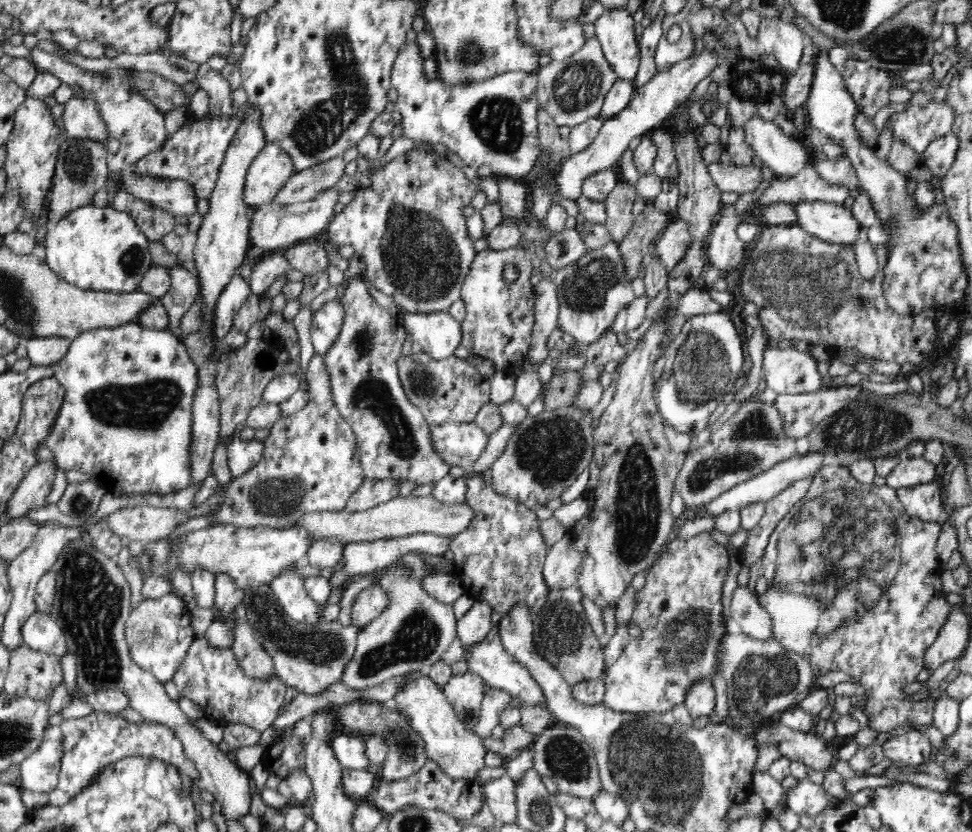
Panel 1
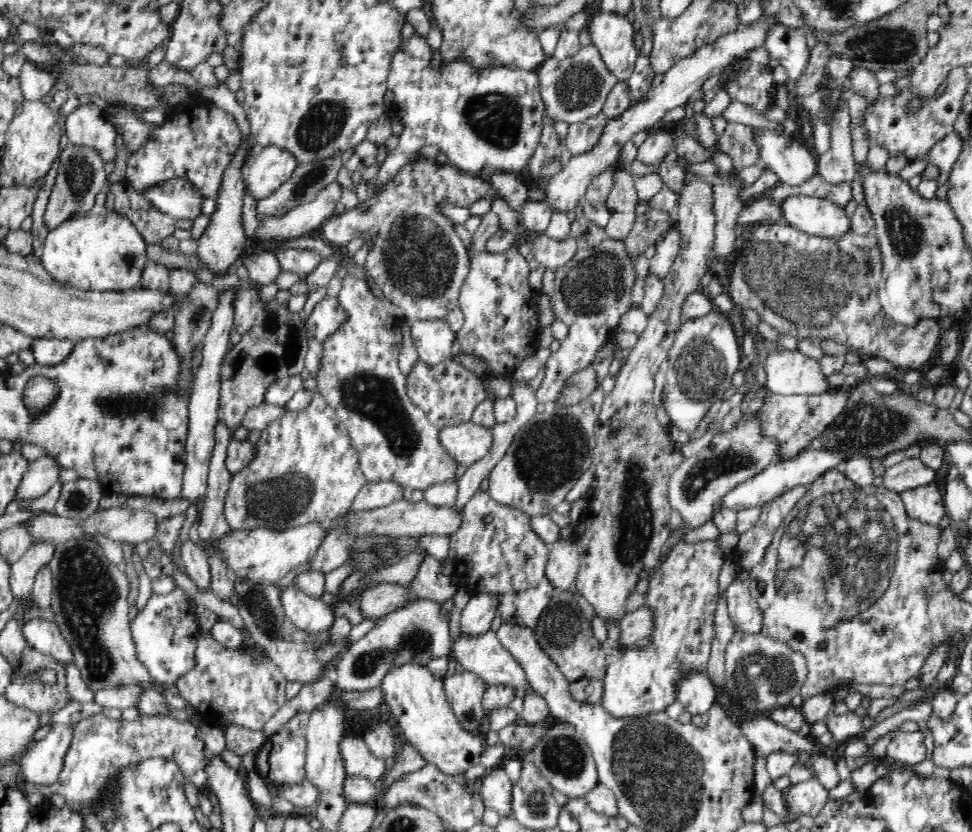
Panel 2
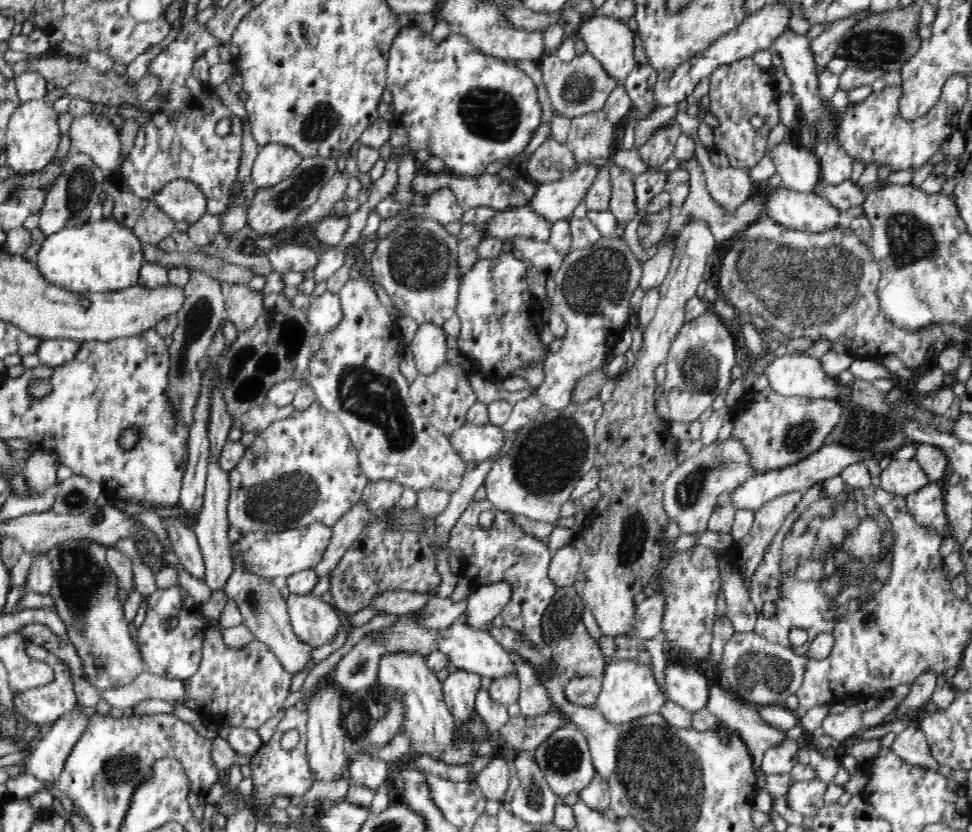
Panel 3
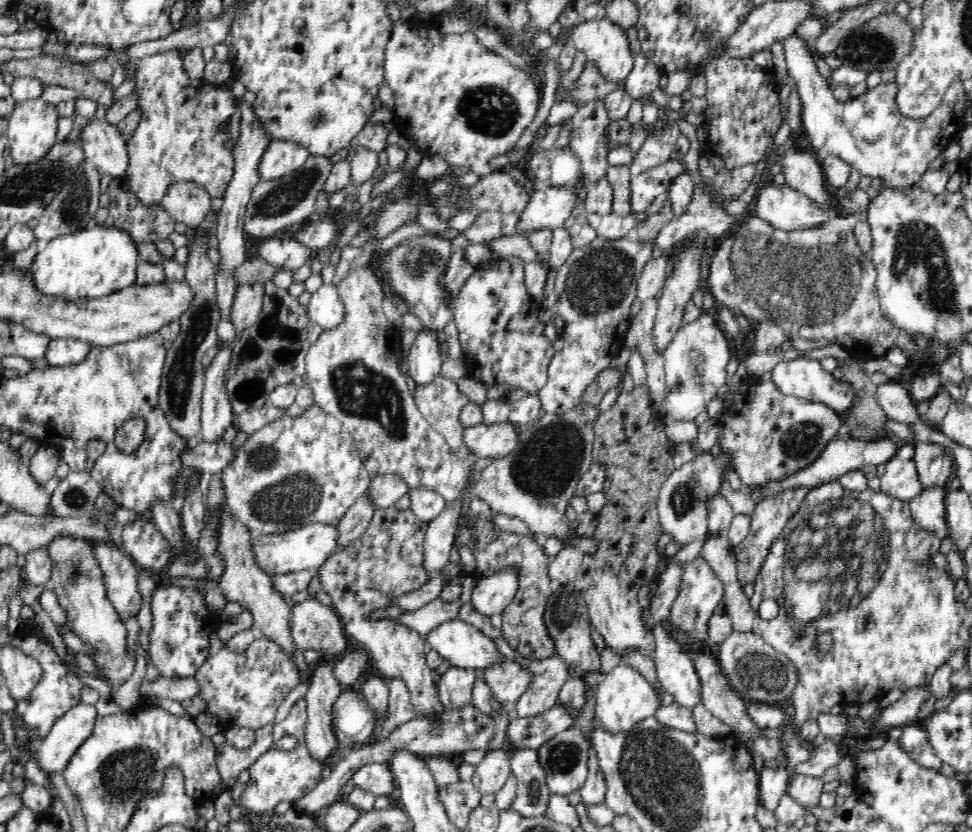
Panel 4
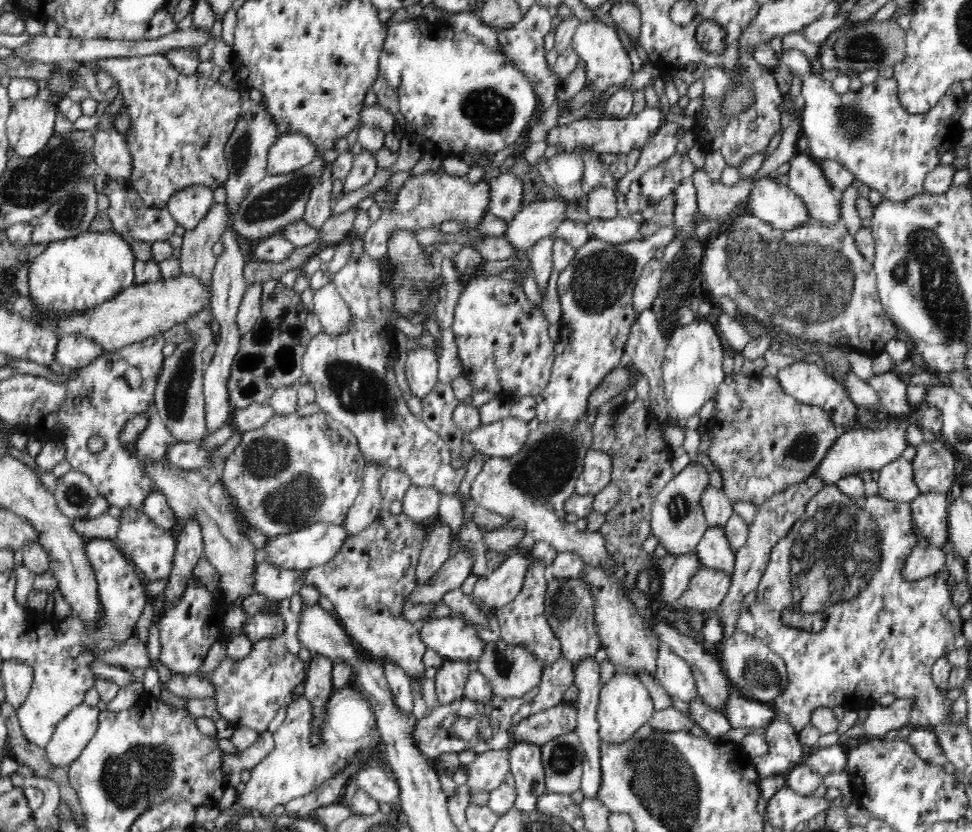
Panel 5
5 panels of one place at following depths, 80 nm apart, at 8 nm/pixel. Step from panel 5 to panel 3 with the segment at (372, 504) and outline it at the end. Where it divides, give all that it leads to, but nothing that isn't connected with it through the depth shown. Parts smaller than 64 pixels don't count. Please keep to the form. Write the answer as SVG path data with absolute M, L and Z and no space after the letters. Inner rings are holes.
M359 502L346 511L337 524L331 527L333 536L330 545L327 547L322 561L319 561L313 569L320 579L328 576L329 572L338 566L338 562L341 562L342 556L346 554L348 548L367 528L373 515L374 513L364 503Z

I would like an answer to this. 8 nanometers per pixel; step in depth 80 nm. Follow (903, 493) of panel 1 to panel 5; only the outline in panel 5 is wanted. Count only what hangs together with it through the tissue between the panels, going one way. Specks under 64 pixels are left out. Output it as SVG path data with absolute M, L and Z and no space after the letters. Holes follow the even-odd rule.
M941 492L920 493L911 503L913 522L921 532L925 541L935 548L947 544L949 495Z

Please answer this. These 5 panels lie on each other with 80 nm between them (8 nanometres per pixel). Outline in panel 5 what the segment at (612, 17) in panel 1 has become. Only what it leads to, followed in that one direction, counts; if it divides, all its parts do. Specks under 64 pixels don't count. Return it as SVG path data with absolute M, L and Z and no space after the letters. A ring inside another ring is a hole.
M594 19L577 26L571 46L576 55L586 63L586 84L583 90L574 96L569 105L564 108L565 112L579 110L593 97L604 92L610 93L612 90L621 87L630 76L633 76L632 62L616 29L615 24L606 25L606 23Z

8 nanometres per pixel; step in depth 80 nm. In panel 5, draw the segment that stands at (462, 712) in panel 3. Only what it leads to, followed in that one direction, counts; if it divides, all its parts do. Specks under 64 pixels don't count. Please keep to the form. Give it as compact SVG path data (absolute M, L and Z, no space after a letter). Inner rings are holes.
M454 661L443 664L436 674L435 692L437 694L433 698L433 703L447 705L466 697L464 686L473 667L473 665Z

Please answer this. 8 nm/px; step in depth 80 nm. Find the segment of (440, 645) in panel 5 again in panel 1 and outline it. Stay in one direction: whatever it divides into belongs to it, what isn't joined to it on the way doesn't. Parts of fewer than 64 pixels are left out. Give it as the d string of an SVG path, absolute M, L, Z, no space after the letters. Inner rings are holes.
M493 626L484 640L475 642L463 652L461 668L480 676L485 685L495 687L498 690L506 691L511 697L516 696L522 700L521 706L524 707L546 707L546 699L542 692L542 686L530 677L530 672L526 666L517 662L509 652L506 652L499 635L498 626Z

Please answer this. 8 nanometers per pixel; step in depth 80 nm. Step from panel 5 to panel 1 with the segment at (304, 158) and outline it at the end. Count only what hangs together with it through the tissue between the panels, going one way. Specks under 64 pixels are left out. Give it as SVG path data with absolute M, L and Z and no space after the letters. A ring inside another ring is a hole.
M265 144L246 173L243 201L249 209L272 203L294 171L290 155L279 144Z

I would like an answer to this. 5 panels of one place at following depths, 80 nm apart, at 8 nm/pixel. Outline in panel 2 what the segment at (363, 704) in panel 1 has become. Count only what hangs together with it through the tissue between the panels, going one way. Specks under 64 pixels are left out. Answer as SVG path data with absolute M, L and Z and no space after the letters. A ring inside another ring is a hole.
M397 722L390 725L391 734L394 734L396 738L396 748L393 762L390 772L383 777L387 784L392 784L394 781L401 779L400 776L416 772L420 768L424 768L428 763L425 757L417 751L416 747L410 743L408 737L405 736L405 732L401 731L401 727Z

